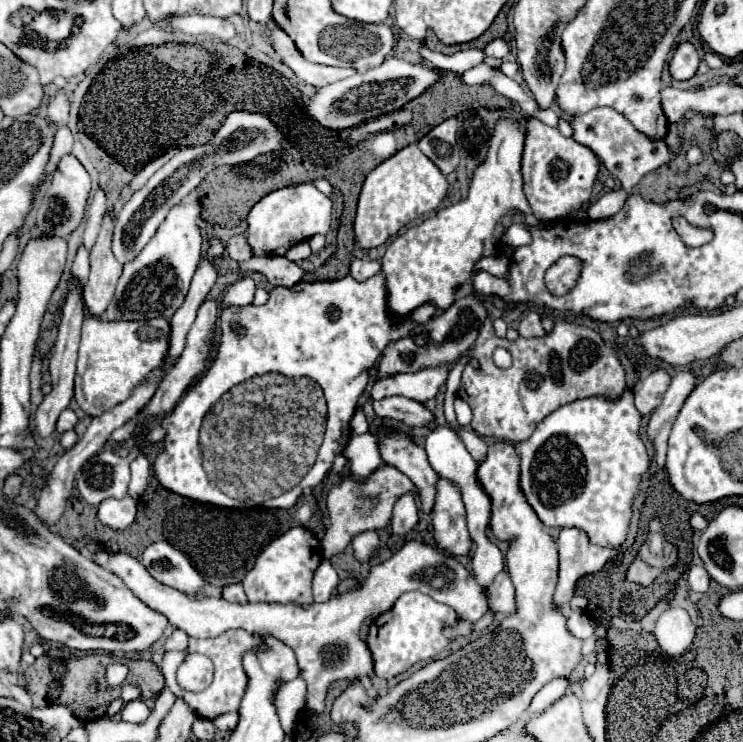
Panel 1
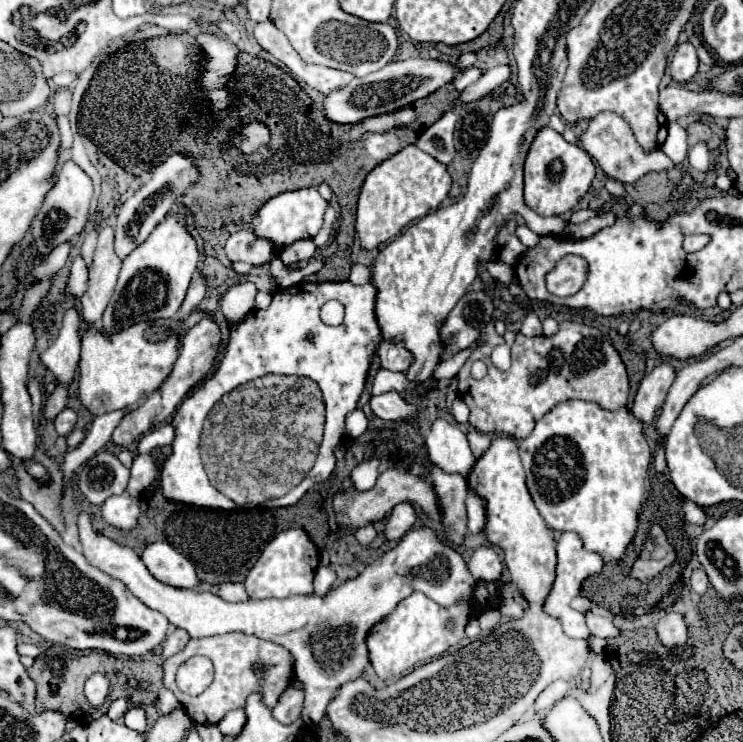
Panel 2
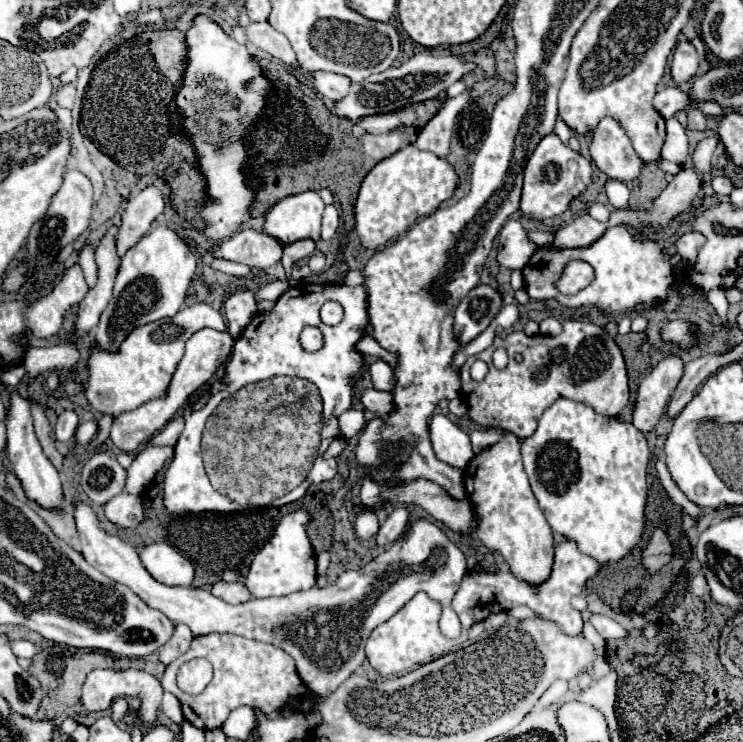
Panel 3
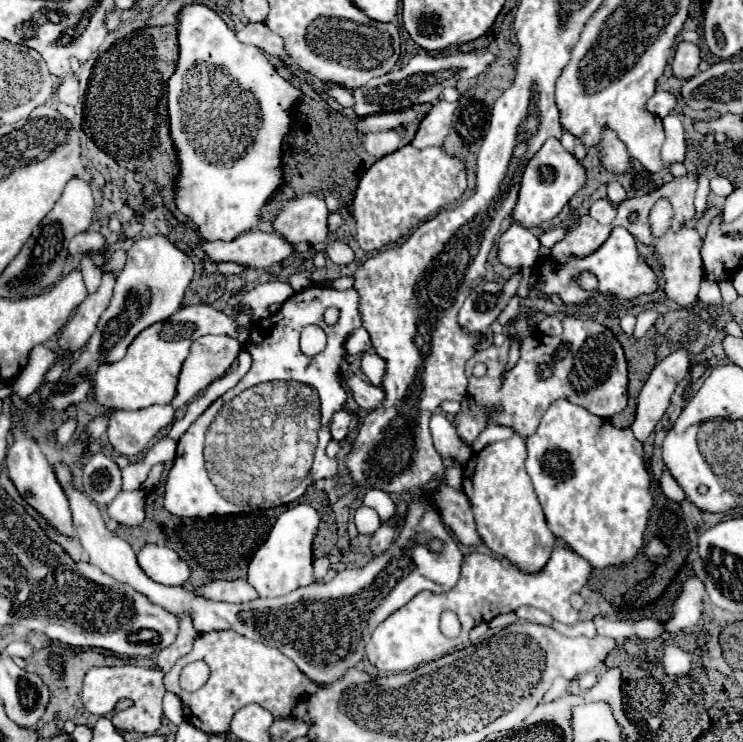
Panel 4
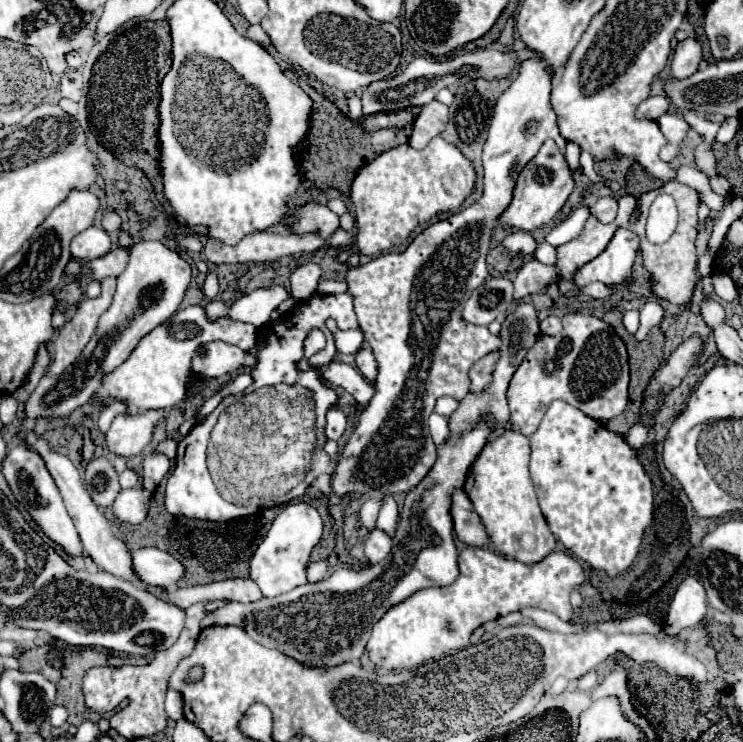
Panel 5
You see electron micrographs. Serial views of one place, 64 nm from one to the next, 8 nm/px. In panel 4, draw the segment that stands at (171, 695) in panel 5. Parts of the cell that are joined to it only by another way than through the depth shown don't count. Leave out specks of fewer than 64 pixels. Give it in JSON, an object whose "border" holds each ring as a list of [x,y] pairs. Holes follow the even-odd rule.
{"border":[[[166,692],[166,696],[164,696],[164,714],[171,723],[177,726],[185,719],[183,704],[180,698],[176,694],[172,694],[172,692]]]}

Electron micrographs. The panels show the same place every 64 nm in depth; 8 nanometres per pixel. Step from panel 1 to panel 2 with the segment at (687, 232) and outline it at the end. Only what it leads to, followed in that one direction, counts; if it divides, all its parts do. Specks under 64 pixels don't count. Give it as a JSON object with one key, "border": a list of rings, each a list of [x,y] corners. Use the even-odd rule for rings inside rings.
{"border":[[[692,234],[692,236],[686,236],[684,238],[684,244],[682,244],[682,248],[690,254],[690,252],[698,252],[700,248],[704,248],[708,244],[708,236],[706,234]]]}

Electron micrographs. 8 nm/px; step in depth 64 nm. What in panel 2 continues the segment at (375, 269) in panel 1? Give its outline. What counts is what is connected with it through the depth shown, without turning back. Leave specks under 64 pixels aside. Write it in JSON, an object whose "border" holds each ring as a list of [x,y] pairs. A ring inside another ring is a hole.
{"border":[[[354,264],[351,267],[350,278],[352,284],[368,284],[370,282],[370,268],[362,266],[362,264]]]}

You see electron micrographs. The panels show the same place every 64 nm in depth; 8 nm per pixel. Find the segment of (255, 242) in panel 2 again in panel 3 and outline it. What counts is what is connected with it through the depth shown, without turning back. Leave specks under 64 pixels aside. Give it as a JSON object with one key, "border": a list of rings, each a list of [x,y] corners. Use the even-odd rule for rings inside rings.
{"border":[[[244,228],[232,234],[230,238],[226,238],[222,244],[212,246],[210,254],[214,258],[248,264],[250,268],[268,268],[280,262],[282,250],[284,250],[284,244],[278,238],[266,232]]]}

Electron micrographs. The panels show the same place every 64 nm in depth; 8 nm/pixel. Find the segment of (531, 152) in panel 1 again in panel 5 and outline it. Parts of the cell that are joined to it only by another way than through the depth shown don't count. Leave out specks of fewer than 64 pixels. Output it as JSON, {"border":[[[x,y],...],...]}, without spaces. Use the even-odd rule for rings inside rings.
{"border":[[[546,140],[540,152],[524,166],[522,174],[518,176],[512,202],[500,216],[500,226],[506,230],[514,228],[511,232],[525,232],[522,228],[540,228],[560,212],[572,190],[574,190],[574,180],[568,162],[556,148],[554,140]]]}

